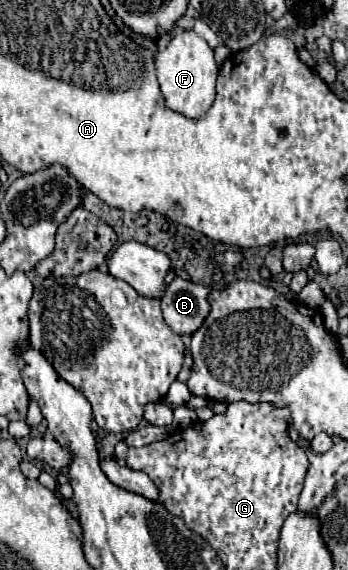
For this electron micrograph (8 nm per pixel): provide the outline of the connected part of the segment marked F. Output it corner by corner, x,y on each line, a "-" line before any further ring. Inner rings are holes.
183,31
181,35
175,35
167,49
157,53
155,69
165,105
171,111
177,111
189,119
199,119
207,113
215,99
215,79
219,69
213,59
213,49
203,37
199,37
195,31

